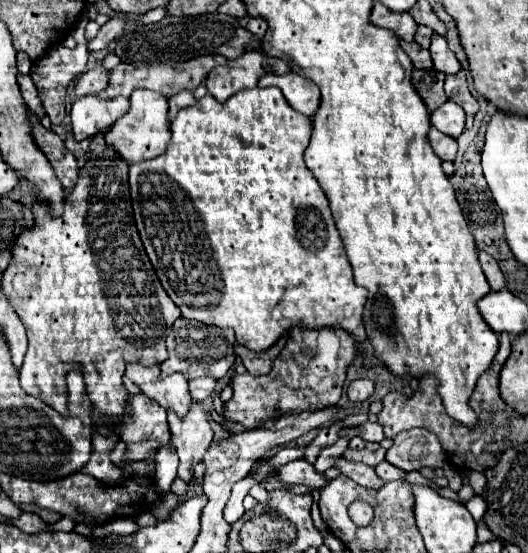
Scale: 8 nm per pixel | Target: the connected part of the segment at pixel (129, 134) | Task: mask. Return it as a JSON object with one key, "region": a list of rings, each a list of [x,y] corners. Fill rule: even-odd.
{"region":[[[136,88],[130,96],[130,110],[124,114],[116,124],[108,130],[108,144],[112,144],[124,160],[140,162],[140,160],[150,160],[164,152],[166,144],[170,140],[170,122],[168,122],[168,100],[152,90],[146,88]]]}

